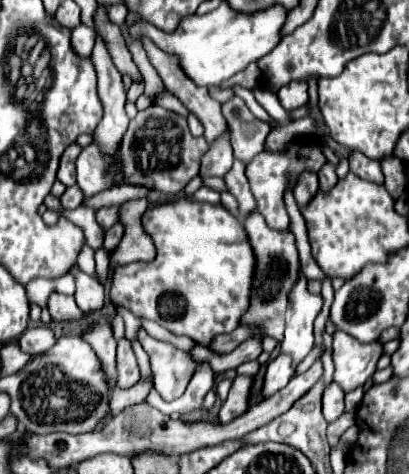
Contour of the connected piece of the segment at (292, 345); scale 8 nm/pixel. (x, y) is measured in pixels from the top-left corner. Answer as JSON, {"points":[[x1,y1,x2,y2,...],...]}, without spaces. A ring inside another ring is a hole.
{"points":[[306,278,298,280,294,286,294,294,290,294,290,306,286,310,286,332,280,344,280,354,292,356,292,368,296,370,298,364,308,356,314,346,314,318,322,310,322,296,310,294,306,290]]}

